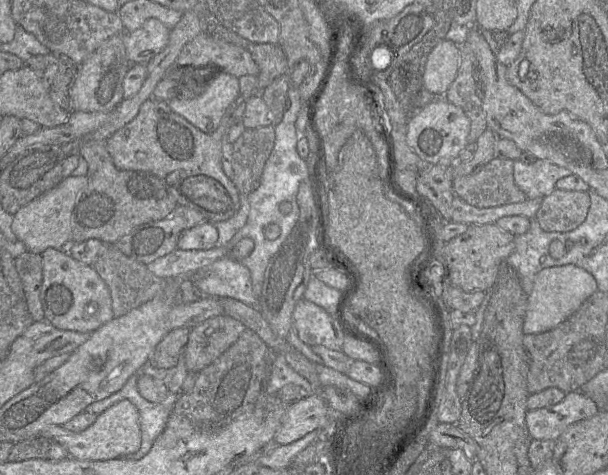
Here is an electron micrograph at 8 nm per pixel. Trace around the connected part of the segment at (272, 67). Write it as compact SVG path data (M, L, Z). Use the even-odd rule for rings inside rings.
M249 44L247 49L259 68L257 75L259 93L277 77L288 74L287 58L278 44Z

